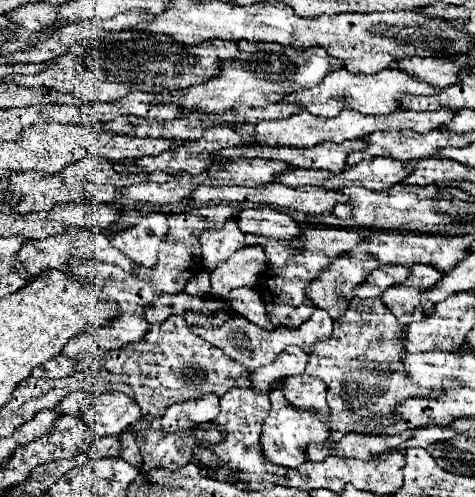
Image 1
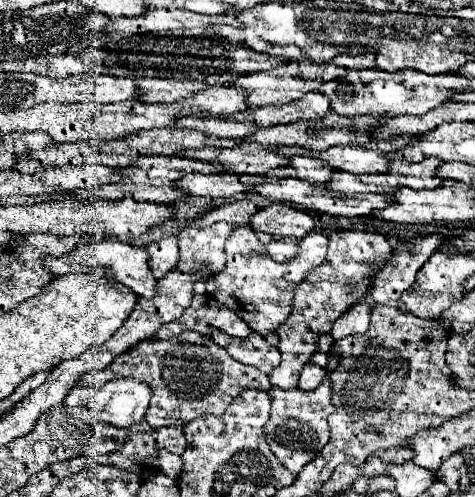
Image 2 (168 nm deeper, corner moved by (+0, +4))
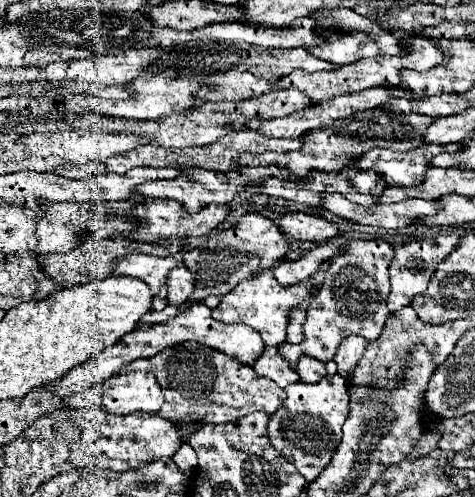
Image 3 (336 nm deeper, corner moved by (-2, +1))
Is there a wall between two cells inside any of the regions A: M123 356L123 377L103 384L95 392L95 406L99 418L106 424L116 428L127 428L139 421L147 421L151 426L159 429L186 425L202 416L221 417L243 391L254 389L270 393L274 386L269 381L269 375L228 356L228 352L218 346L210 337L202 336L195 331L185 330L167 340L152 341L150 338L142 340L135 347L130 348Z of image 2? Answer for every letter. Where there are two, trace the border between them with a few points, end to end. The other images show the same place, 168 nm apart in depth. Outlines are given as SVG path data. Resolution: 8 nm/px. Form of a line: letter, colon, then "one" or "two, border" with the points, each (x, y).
A: two, border (122, 378), (134, 377), (141, 379), (150, 388), (151, 395), (144, 413), (144, 420)

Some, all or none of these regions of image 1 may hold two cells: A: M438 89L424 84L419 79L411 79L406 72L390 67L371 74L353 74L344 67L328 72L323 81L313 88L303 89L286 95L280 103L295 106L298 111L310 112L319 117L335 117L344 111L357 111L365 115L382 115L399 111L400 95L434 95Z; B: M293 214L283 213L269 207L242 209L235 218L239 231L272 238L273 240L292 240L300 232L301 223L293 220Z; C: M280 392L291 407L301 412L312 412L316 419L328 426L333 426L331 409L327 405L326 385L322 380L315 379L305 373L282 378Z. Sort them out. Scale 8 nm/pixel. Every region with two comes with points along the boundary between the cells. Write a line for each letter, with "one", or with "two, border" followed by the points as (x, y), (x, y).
A: one
B: one
C: one

